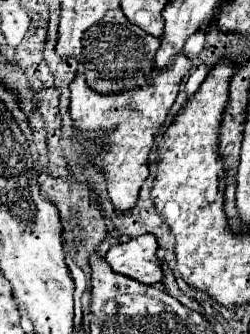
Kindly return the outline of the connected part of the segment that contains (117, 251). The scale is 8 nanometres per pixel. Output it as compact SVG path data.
M141 234L125 244L111 246L107 252L107 262L113 272L151 286L163 280L161 262L155 252L157 238L153 234Z

